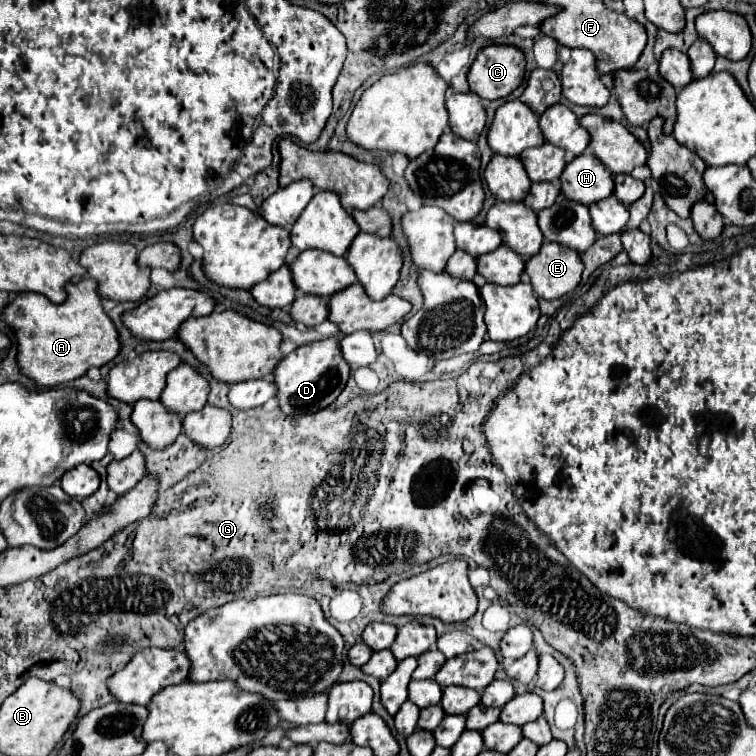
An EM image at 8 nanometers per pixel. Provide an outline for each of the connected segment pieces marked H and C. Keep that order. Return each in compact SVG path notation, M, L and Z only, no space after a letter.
M584 152L568 162L560 180L562 196L586 206L604 200L614 192L612 172L592 152Z
M514 44L482 48L468 72L470 90L484 100L506 98L524 80L526 58Z

